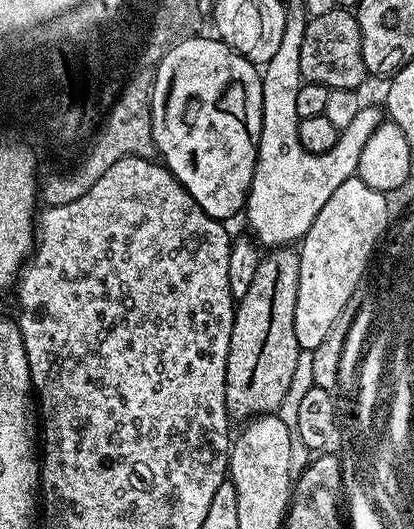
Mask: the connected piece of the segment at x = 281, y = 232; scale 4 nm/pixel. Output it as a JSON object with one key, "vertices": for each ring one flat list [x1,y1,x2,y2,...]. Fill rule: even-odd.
{"vertices":[[263,67,260,75,262,78,262,125,260,126,258,157,252,174,250,192,246,196,244,217,246,216,247,222,250,223,249,235,263,249,269,250,290,246,301,241,302,237,306,235,306,231,312,226,316,214,320,214,324,202,328,202,328,198,332,198,336,186,340,186,340,182,344,182,349,176,357,173,360,150,364,150,364,142,368,142,368,138,372,138,375,130,384,123,384,112,379,105,377,108,370,102,363,103,362,108,356,110,356,118,352,118,352,122,348,122,348,126,340,129,338,141,336,146,332,146,332,150,309,152,304,150,304,146,300,146,299,119,296,114,294,92,289,92,287,96,278,96,278,72,274,72,274,68]]}

